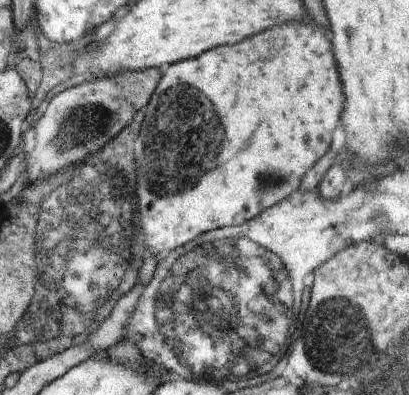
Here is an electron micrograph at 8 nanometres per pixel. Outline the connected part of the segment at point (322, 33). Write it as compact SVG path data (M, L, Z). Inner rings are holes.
M315 22L309 23L283 23L275 25L244 39L235 45L222 45L208 49L195 59L185 59L165 67L163 77L157 89L151 95L151 101L143 108L143 121L140 123L139 135L133 145L133 157L137 165L137 183L135 183L135 197L137 197L137 213L141 219L141 233L145 235L145 247L148 254L164 255L198 235L208 231L241 225L263 213L265 209L281 203L286 197L299 190L301 179L325 153L330 149L331 131L339 125L339 117L345 105L345 95L337 71L337 63L331 51L331 39L328 31L319 27Z

